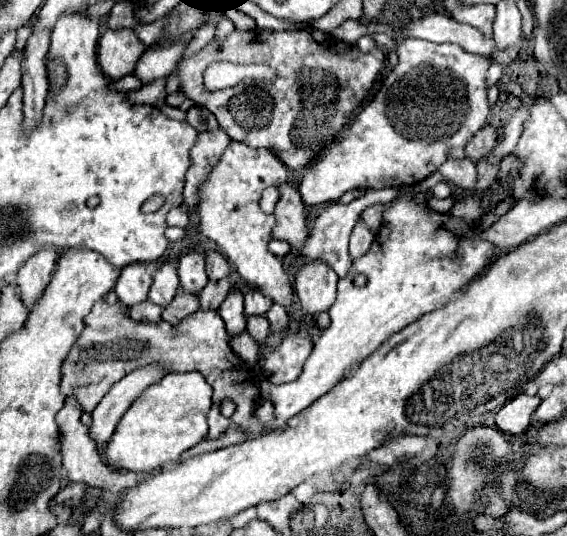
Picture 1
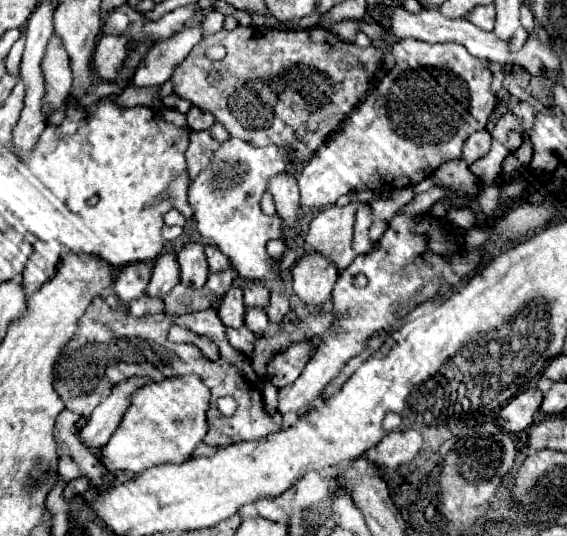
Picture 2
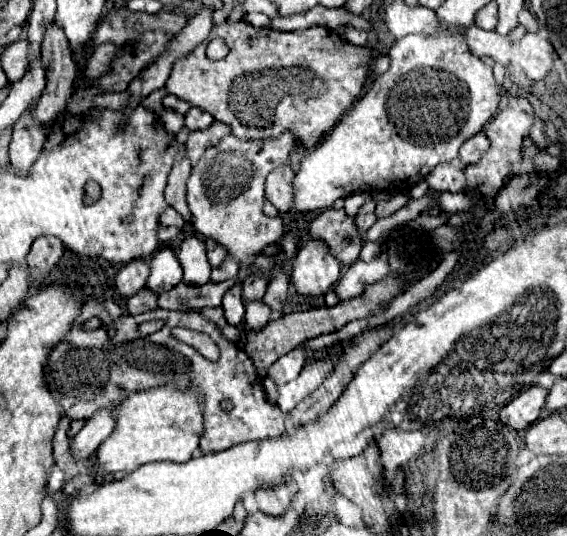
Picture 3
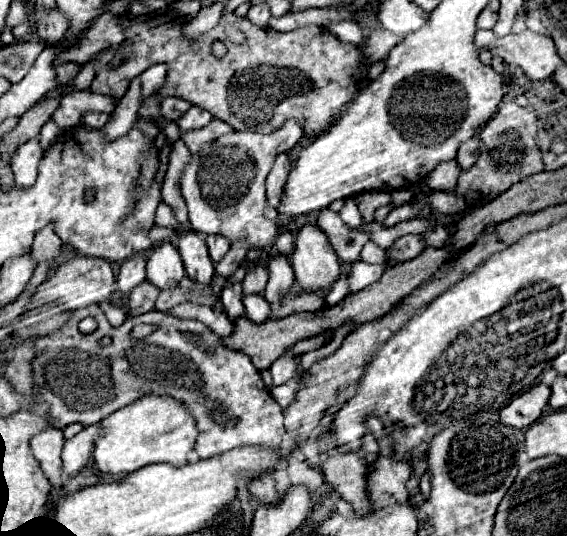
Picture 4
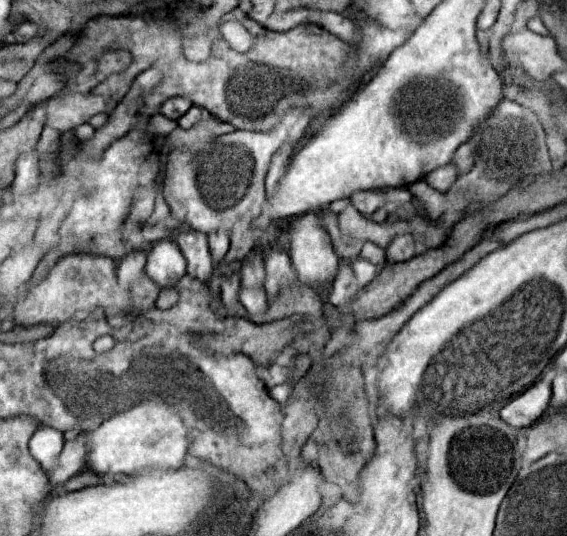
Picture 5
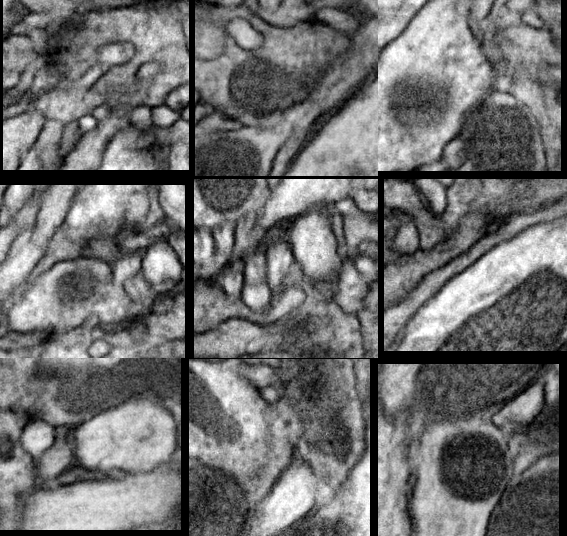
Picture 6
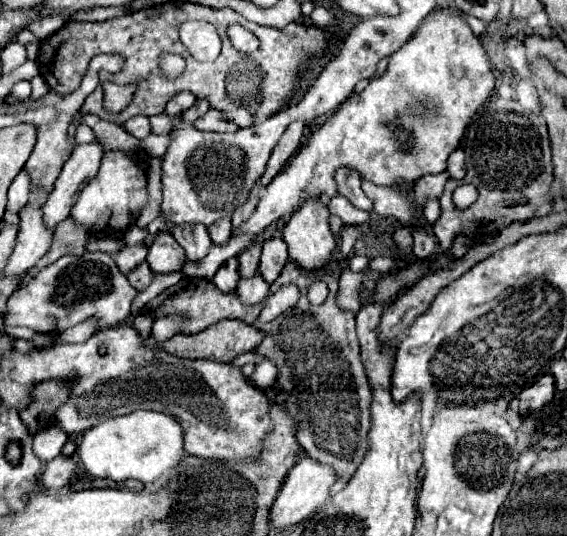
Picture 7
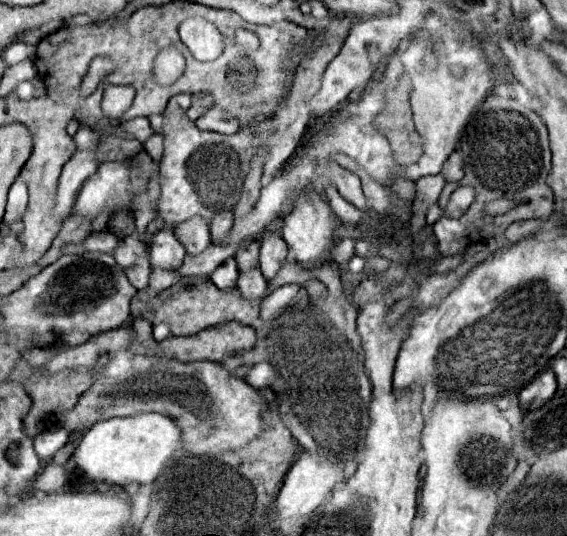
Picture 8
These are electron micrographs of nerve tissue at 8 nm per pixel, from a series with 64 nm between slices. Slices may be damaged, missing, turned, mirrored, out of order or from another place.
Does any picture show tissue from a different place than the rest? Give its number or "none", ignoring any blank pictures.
none

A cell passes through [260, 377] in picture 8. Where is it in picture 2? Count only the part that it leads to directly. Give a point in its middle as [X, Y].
[284, 369]

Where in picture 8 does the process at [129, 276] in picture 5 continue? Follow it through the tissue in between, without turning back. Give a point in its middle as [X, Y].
[127, 251]

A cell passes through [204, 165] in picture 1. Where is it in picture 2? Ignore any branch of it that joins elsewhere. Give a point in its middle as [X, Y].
[203, 144]

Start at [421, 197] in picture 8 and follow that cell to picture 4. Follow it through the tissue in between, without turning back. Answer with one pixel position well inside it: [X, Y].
[446, 175]

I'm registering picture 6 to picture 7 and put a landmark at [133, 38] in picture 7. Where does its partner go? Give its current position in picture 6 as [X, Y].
[136, 29]

